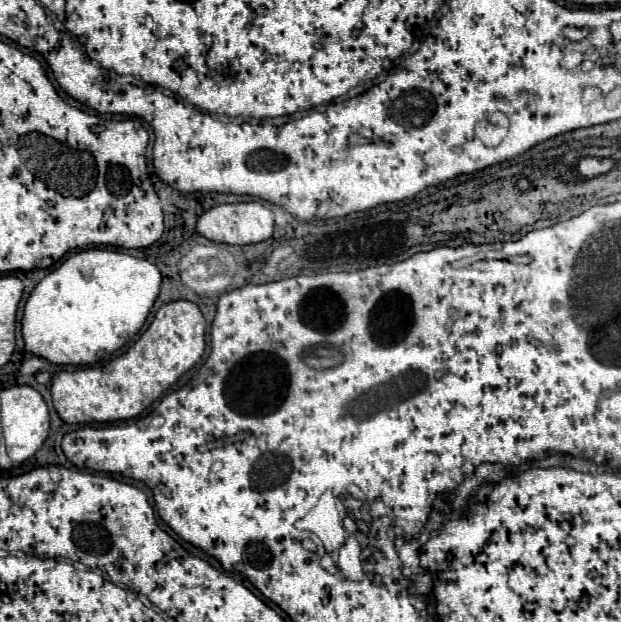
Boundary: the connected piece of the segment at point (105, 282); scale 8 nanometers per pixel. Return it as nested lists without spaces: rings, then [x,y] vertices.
[[[86,249],[86,251],[78,251],[74,255],[70,255],[60,267],[56,267],[54,271],[50,271],[30,293],[26,305],[24,305],[24,315],[22,315],[22,339],[24,339],[24,349],[36,357],[42,357],[54,365],[94,365],[100,361],[108,361],[120,347],[124,347],[128,341],[134,339],[134,335],[140,331],[140,327],[144,325],[156,297],[160,291],[160,271],[156,265],[152,265],[146,259],[138,259],[126,253],[118,253],[118,251],[110,251],[110,249]]]

